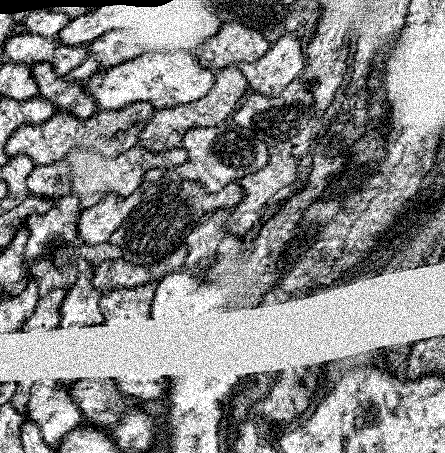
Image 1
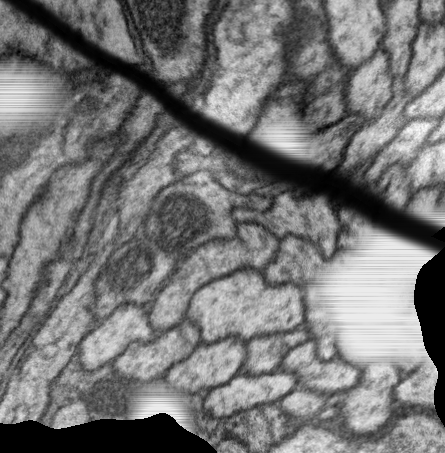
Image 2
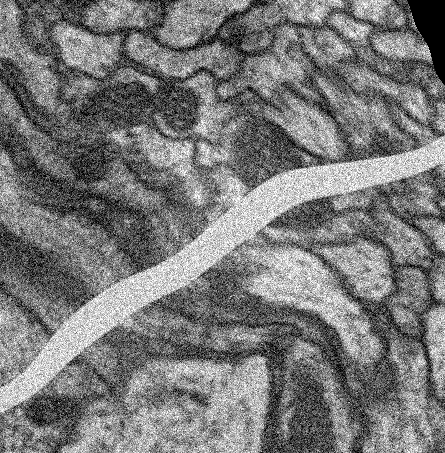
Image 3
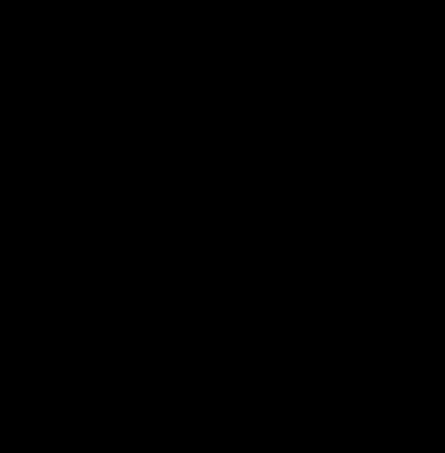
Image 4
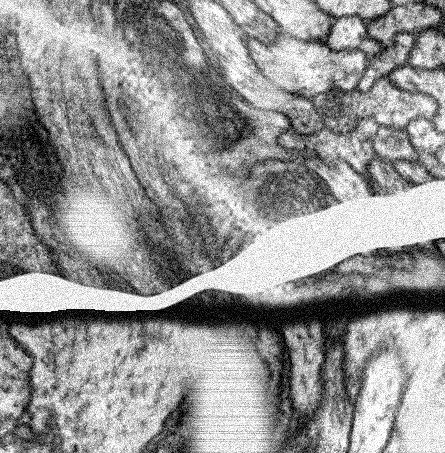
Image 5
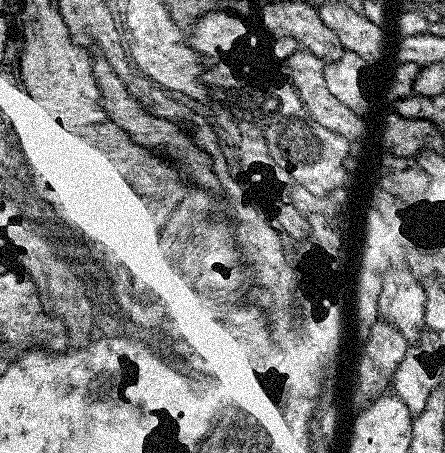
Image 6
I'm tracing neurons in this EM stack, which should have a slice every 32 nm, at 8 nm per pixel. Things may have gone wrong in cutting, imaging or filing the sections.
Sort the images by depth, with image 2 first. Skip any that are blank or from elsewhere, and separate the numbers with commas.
2, 6, 1, 3, 5

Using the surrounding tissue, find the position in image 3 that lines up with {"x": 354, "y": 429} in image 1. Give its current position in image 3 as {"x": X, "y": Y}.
{"x": 182, "y": 394}

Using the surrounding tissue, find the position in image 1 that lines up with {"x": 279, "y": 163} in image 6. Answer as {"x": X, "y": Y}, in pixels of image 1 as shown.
{"x": 251, "y": 171}

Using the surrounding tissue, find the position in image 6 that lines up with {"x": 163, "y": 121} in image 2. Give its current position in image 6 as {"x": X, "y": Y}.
{"x": 291, "y": 249}

